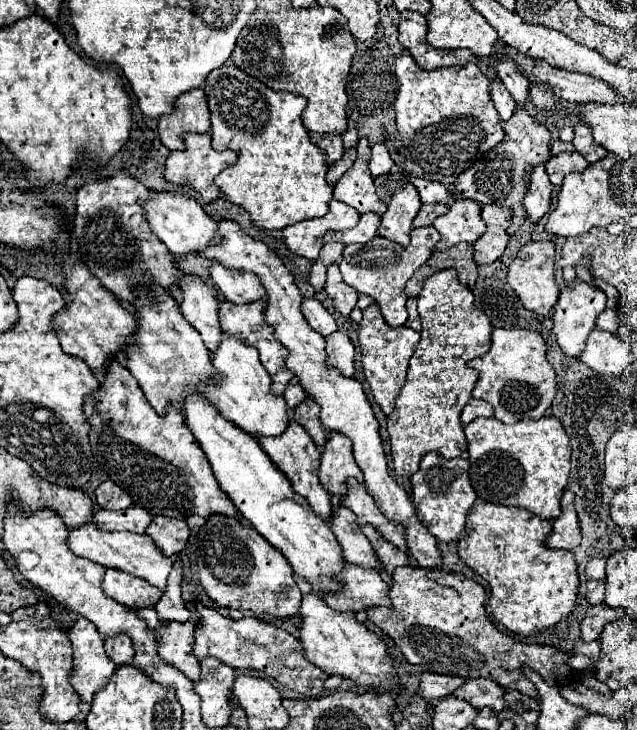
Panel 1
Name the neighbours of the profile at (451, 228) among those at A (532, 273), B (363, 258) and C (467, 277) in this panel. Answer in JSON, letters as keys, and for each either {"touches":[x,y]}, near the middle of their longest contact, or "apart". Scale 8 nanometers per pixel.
{"A":"apart","B":{"touches":[439,235]},"C":{"touches":[454,245]}}

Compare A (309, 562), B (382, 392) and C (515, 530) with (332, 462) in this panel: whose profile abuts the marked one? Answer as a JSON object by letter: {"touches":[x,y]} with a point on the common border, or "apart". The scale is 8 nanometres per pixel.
{"A":"apart","B":"apart","C":"apart"}

